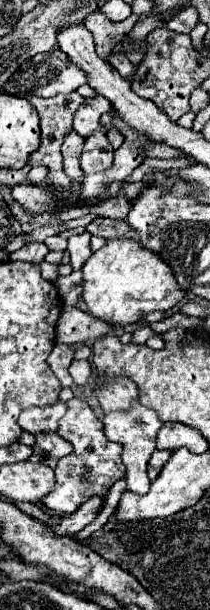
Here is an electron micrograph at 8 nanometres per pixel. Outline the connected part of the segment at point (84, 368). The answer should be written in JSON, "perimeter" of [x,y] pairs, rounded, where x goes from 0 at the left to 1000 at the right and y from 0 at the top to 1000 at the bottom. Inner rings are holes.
{"perimeter":[[[352,592],[333,598],[333,615],[343,615],[362,631],[410,631],[429,625],[429,615],[438,615],[429,592]]]}

